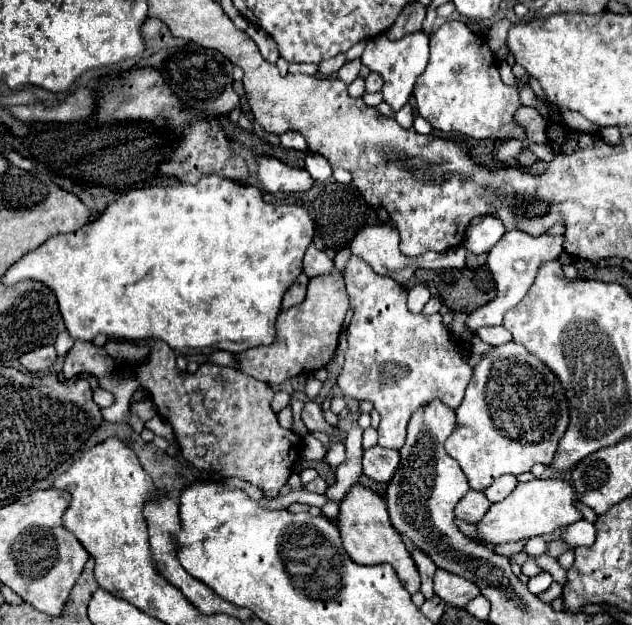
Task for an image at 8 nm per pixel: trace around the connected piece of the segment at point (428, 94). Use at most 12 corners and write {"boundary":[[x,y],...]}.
{"boundary":[[449,20],[429,36],[413,88],[441,132],[517,138],[521,168],[539,158],[515,122],[503,84],[487,42]]}

